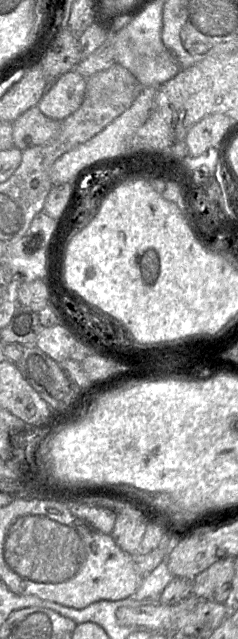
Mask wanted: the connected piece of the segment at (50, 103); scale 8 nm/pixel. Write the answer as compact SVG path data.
M71 70L52 83L36 106L46 117L64 120L81 106L85 90L86 78Z

